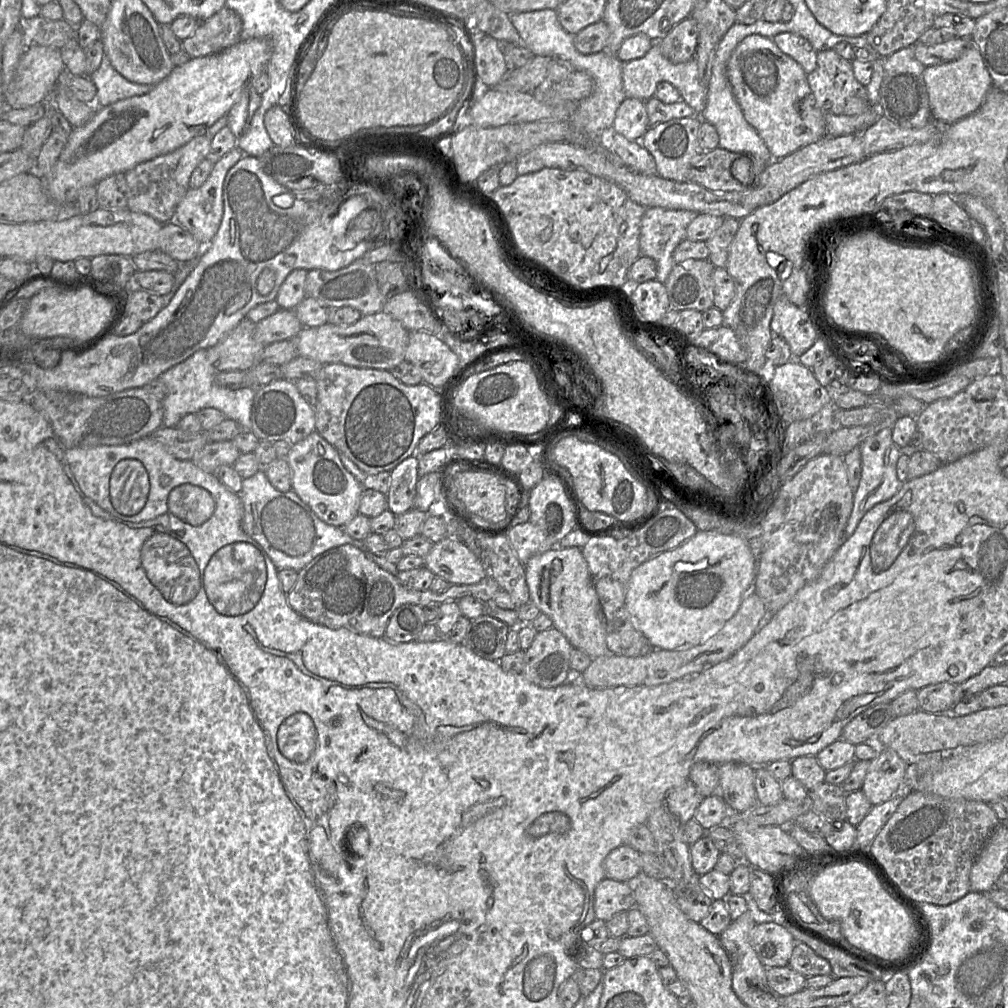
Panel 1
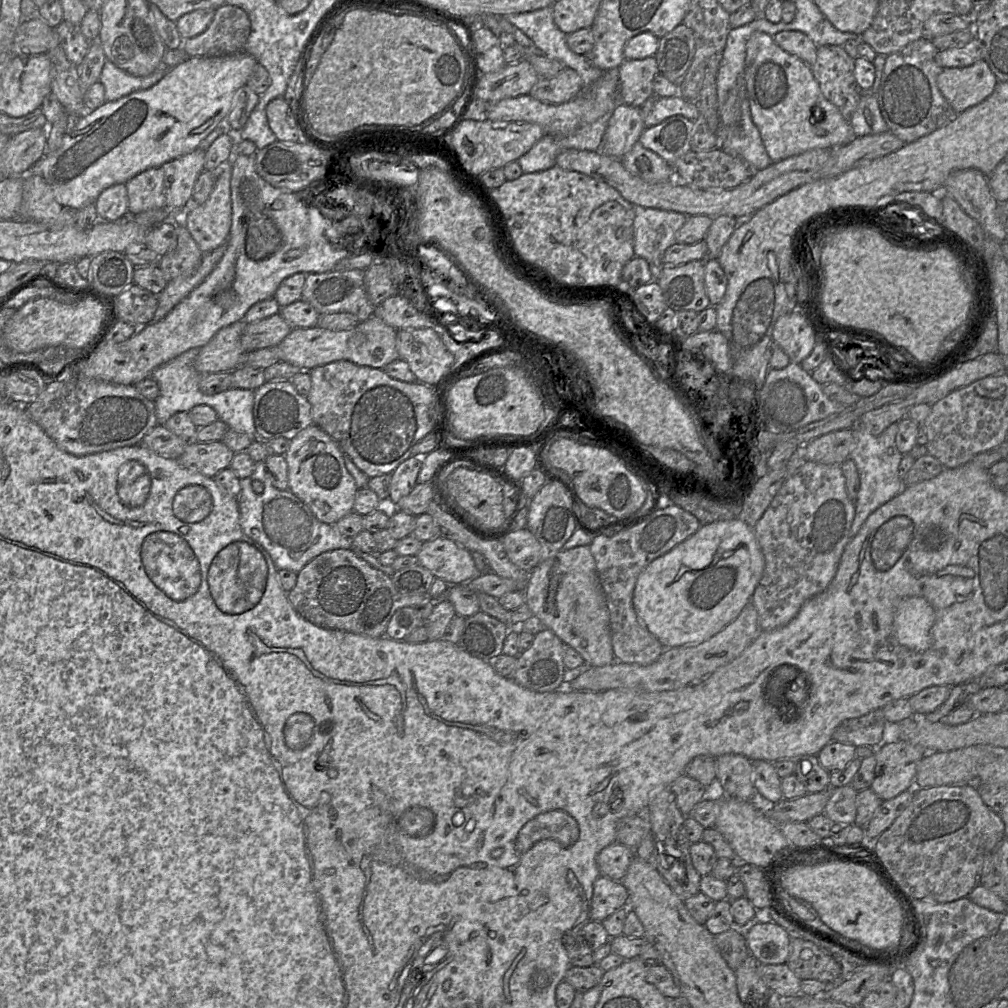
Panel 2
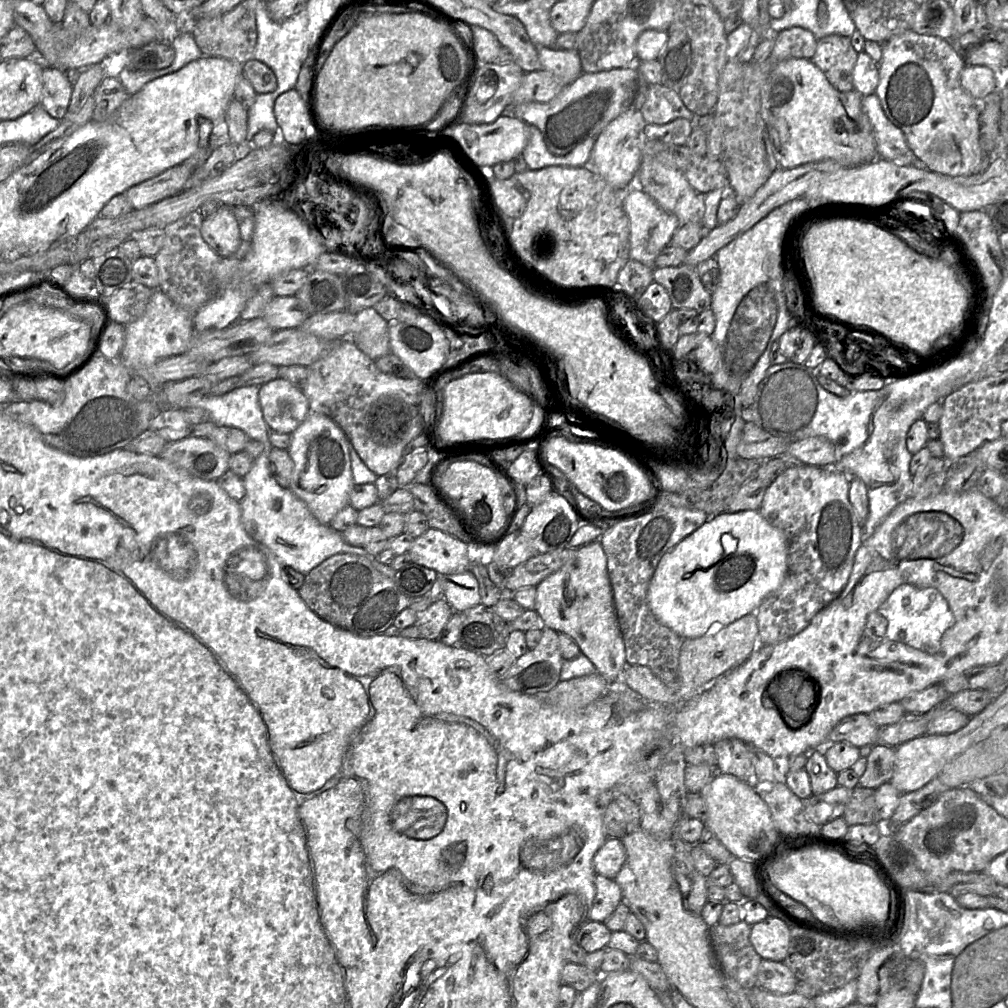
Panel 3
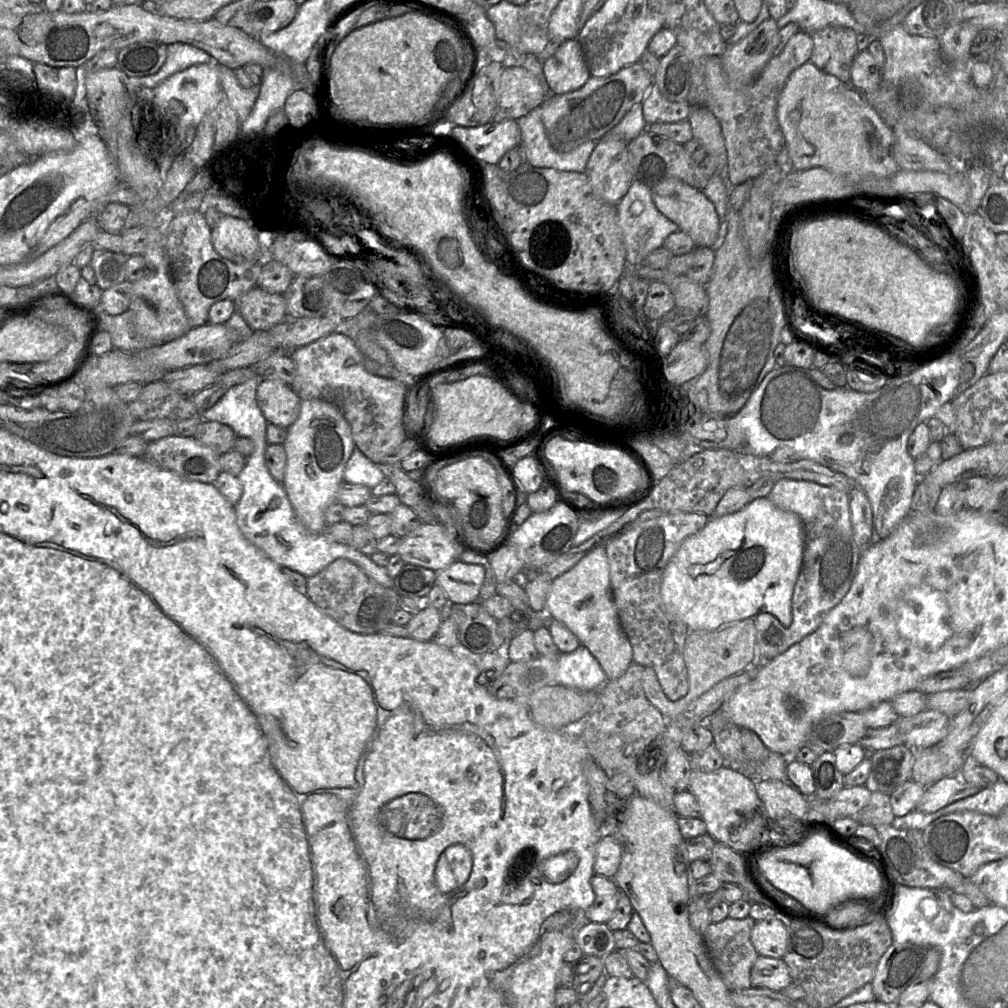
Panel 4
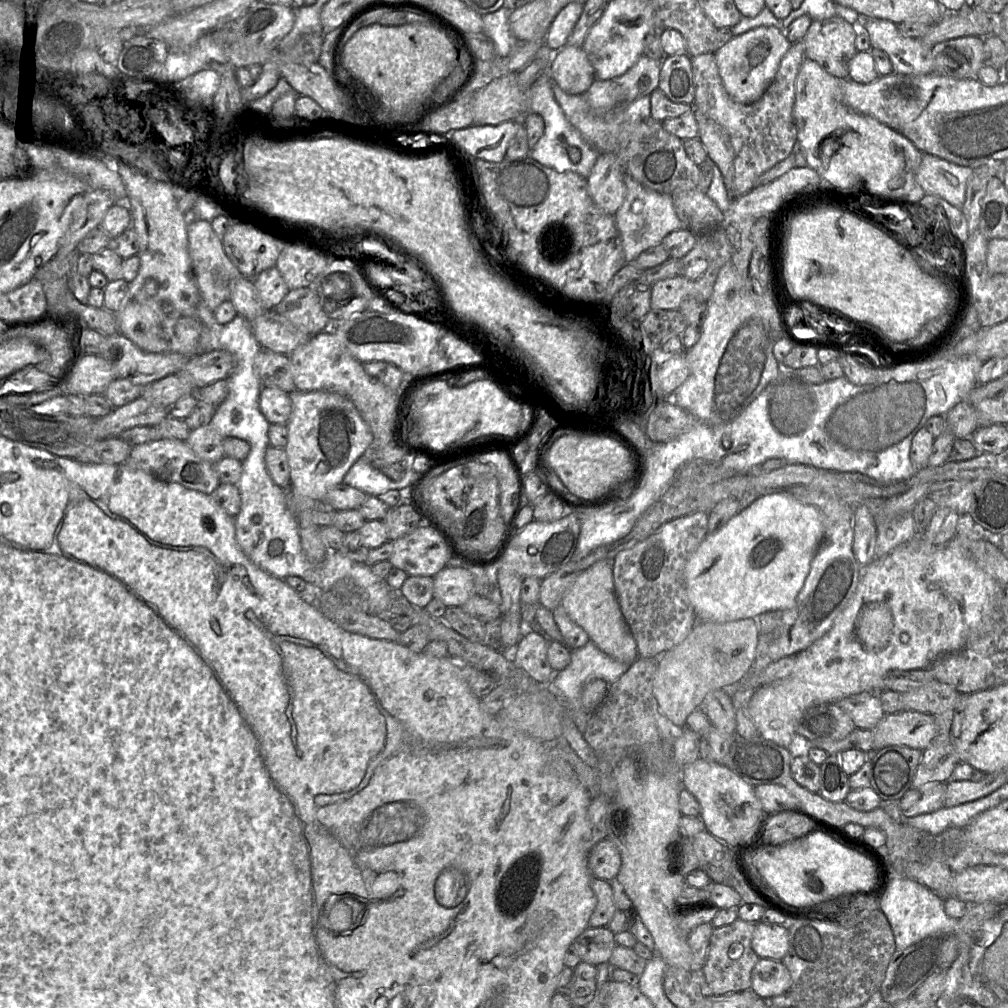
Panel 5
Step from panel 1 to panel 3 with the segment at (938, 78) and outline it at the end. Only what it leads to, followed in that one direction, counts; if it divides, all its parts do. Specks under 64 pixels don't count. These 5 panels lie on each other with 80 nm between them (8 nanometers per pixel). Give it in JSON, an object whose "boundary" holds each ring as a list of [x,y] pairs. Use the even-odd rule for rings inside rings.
{"boundary":[[[966,65],[960,74],[963,89],[976,100],[984,100],[997,89],[997,73],[985,65]]]}

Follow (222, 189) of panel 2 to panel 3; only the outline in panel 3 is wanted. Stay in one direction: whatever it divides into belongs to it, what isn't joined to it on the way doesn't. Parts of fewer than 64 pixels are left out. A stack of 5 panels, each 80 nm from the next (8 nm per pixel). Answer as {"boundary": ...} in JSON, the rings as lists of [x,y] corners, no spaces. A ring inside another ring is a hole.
{"boundary":[[[220,206],[202,221],[201,236],[218,255],[232,256],[240,248],[242,239],[238,219],[230,206]]]}

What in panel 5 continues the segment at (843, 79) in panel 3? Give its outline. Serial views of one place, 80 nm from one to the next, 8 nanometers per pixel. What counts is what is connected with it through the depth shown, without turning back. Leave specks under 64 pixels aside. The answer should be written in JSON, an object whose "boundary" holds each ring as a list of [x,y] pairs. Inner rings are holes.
{"boundary":[[[834,16],[823,20],[813,20],[802,41],[805,58],[817,62],[826,72],[840,79],[848,78],[849,66],[857,52],[855,38],[857,26],[845,19]]]}

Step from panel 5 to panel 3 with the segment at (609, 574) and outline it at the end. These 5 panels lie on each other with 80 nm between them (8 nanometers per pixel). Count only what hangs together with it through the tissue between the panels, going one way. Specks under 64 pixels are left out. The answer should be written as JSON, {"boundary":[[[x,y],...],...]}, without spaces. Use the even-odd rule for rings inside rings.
{"boundary":[[[599,541],[579,547],[556,572],[536,586],[535,611],[545,628],[570,636],[610,684],[620,681],[627,666],[625,644],[614,606],[607,556]]]}

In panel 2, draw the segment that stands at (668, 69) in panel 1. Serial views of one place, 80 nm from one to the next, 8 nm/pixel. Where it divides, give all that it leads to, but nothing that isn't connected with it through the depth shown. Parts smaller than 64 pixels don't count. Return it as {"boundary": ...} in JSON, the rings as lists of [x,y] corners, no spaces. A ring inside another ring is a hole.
{"boundary":[[[656,57],[625,59],[617,71],[619,102],[640,108],[653,95],[653,79],[660,73]]]}

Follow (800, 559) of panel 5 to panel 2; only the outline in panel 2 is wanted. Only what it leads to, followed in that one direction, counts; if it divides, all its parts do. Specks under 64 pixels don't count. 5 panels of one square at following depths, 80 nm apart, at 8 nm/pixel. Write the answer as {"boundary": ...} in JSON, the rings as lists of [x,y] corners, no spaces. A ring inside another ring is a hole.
{"boundary":[[[740,519],[701,525],[697,532],[654,559],[639,575],[633,593],[637,616],[665,648],[699,644],[735,620],[751,601],[762,578],[765,559],[754,529]]]}

